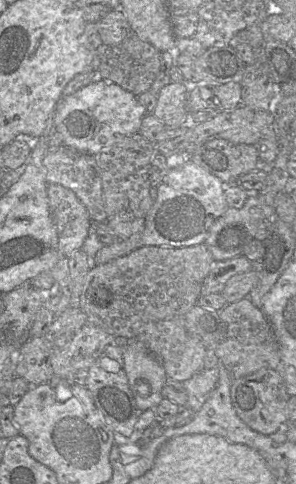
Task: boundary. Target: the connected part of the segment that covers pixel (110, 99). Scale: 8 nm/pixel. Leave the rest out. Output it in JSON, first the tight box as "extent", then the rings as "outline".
{"extent":[55,79,144,156],"outline":[[[97,79],[61,99],[55,110],[55,124],[57,131],[62,135],[63,145],[78,152],[97,156],[102,150],[111,147],[119,140],[140,133],[144,116],[143,107],[137,101],[137,96],[113,82]]]}

